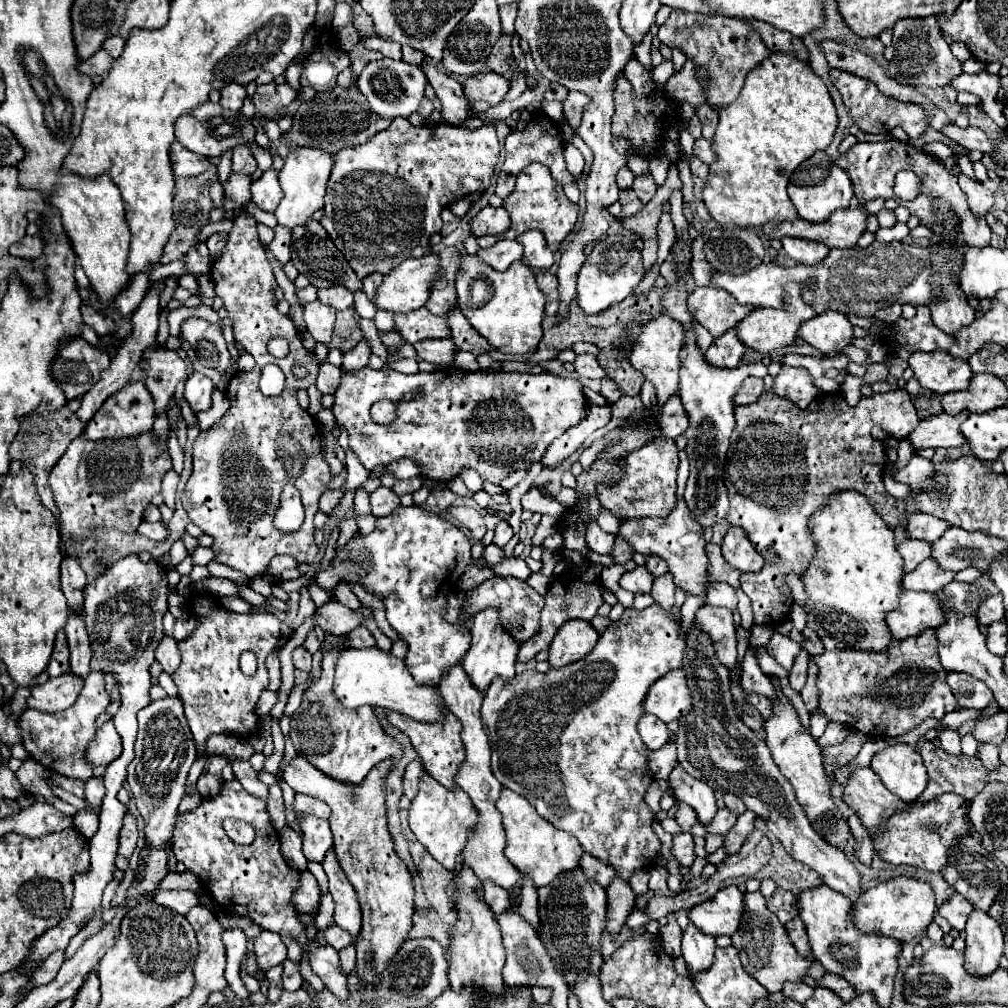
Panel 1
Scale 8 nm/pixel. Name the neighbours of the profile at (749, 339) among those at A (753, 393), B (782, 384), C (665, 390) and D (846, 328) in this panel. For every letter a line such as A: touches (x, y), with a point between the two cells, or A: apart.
A: apart
B: apart
C: apart
D: touches (804, 322)

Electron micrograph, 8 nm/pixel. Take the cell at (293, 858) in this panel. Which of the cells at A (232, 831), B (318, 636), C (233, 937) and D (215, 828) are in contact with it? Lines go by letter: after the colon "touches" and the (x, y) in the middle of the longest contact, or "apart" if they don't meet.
A: apart
B: apart
C: apart
D: touches (283, 857)

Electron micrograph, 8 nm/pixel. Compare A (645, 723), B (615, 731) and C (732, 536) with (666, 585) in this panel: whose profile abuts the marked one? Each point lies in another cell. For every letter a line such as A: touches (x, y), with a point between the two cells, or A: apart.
A: apart
B: touches (662, 606)
C: apart

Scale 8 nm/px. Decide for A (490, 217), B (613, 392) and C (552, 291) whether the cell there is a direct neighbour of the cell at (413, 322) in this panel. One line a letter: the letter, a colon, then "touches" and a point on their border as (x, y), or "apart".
A: apart
B: apart
C: apart

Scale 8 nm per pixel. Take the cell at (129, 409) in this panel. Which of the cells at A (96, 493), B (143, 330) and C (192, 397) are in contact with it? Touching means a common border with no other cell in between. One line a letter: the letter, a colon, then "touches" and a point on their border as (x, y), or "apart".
A: touches (114, 438)
B: touches (106, 399)
C: apart

